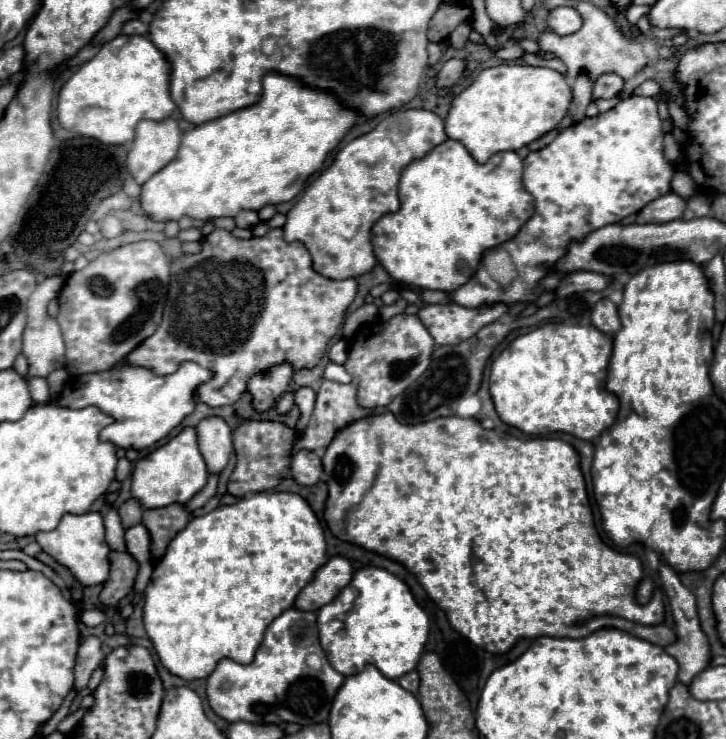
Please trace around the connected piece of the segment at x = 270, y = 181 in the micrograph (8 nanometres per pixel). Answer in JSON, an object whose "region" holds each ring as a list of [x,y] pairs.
{"region":[[[271,72],[263,78],[263,96],[257,104],[195,126],[183,134],[177,158],[141,186],[141,210],[155,222],[177,222],[183,216],[209,220],[235,216],[239,210],[257,212],[267,204],[277,206],[289,202],[301,192],[305,180],[323,166],[327,154],[341,142],[357,118],[357,112],[345,110],[331,94],[307,88],[295,78]]]}

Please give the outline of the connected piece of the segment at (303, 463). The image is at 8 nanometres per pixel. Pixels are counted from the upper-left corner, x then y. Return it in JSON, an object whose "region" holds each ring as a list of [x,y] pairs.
{"region":[[[299,450],[291,460],[291,476],[303,486],[313,486],[323,472],[321,458],[315,452]]]}

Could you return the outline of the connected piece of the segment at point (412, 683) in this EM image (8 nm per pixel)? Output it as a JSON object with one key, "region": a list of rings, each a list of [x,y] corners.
{"region":[[[413,670],[413,672],[405,674],[405,676],[401,676],[397,682],[399,682],[405,690],[409,690],[411,694],[417,694],[417,688],[419,688],[419,674]]]}

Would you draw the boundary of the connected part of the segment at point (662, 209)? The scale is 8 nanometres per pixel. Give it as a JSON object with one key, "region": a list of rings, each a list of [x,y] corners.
{"region":[[[669,192],[657,200],[653,200],[651,204],[647,204],[641,212],[639,212],[639,224],[647,224],[647,222],[671,222],[683,216],[687,208],[687,200],[679,198],[679,194]]]}

